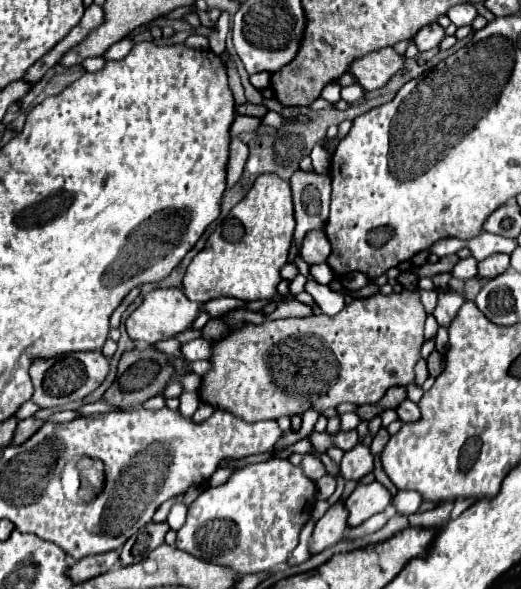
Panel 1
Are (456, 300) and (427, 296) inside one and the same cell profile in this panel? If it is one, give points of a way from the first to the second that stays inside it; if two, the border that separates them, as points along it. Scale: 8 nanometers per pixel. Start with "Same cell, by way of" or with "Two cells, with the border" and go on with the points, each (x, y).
Two cells, with the border (432, 314), (434, 312), (434, 309), (436, 308), (437, 298), (439, 297), (440, 293)

